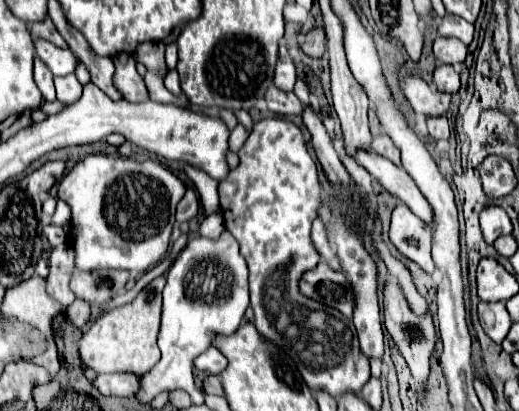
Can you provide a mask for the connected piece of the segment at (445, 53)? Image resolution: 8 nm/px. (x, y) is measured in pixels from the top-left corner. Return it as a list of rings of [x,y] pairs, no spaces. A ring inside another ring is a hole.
[[[437,37],[433,43],[433,53],[443,63],[463,63],[467,55],[467,45],[461,41],[455,41],[453,37]]]

